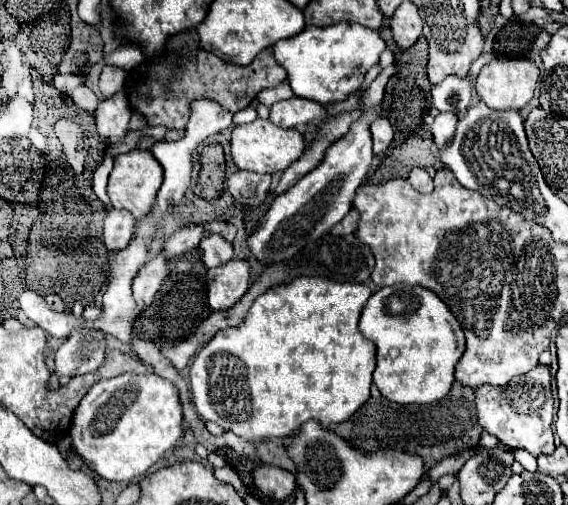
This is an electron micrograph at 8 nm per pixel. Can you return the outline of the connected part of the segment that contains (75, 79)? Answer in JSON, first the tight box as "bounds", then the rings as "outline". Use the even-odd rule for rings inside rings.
{"bounds":[53,72,85,92],"outline":[[[57,72],[53,78],[55,88],[61,92],[69,92],[69,90],[81,86],[83,82],[85,82],[85,72],[83,74],[61,74],[61,72]]]}

